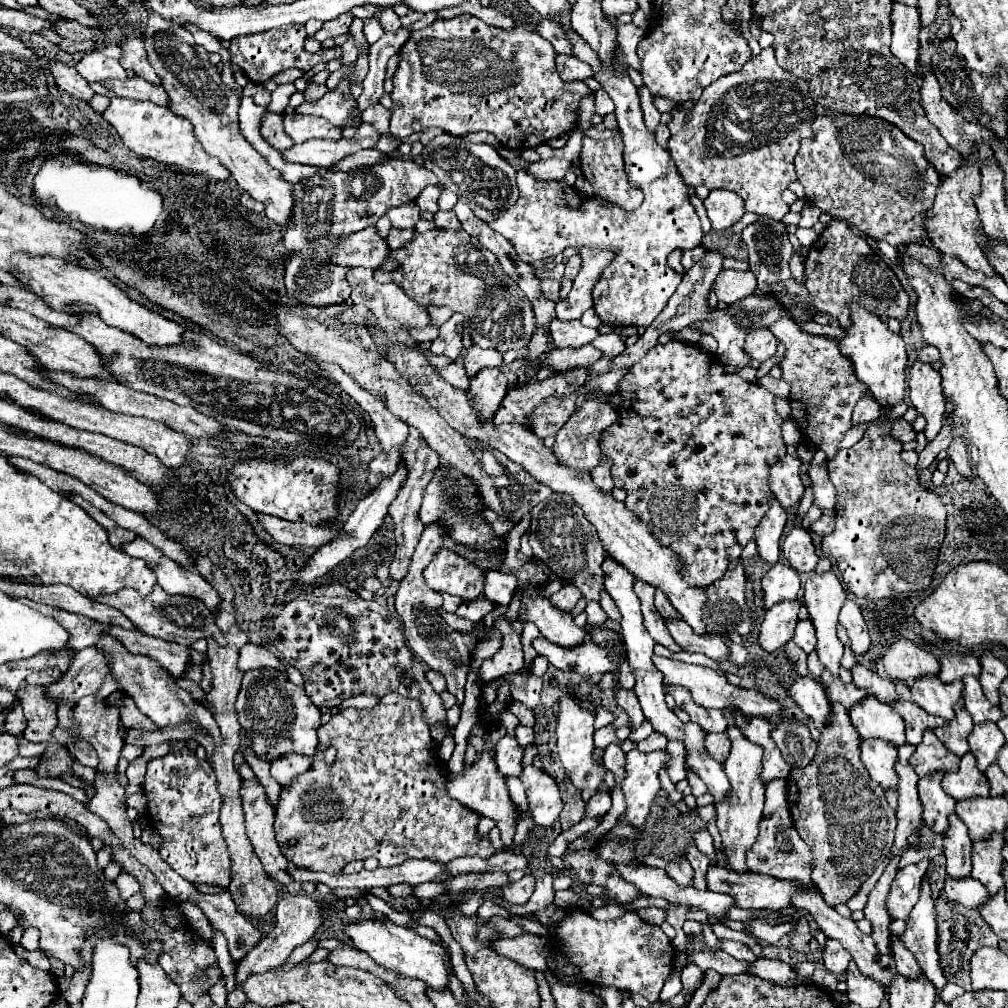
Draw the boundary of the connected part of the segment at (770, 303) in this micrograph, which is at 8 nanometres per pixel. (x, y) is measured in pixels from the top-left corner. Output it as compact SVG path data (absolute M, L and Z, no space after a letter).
M750 295L750 297L744 297L742 301L736 301L736 303L728 305L726 309L714 309L708 319L694 321L694 323L690 323L690 327L698 329L702 335L708 333L718 341L716 357L718 357L720 363L744 367L744 365L750 365L750 361L752 361L750 357L744 357L744 337L746 337L746 333L750 329L772 325L780 315L786 315L786 313L782 313L782 309L778 309L778 301L774 301L774 297Z

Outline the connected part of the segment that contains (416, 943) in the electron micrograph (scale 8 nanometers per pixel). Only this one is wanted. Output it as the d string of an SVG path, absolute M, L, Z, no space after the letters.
M370 919L370 921L360 921L360 923L348 923L344 927L344 935L354 943L356 949L368 953L372 957L374 963L394 969L398 973L402 973L404 977L416 977L420 981L424 981L428 987L436 987L442 989L442 985L448 983L448 955L444 953L444 949L424 937L418 937L412 929L406 927L398 927L388 919Z

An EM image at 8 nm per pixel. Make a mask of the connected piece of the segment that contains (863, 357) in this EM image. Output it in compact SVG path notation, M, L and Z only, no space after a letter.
M850 305L850 327L846 329L846 335L840 339L838 347L844 357L850 357L858 381L868 385L870 393L882 407L904 401L908 353L902 337L898 333L892 333L880 317L860 305Z

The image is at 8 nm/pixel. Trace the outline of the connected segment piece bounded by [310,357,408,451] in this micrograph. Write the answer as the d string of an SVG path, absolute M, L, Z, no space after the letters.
M310 357L310 361L314 361L322 371L326 371L330 377L336 379L336 383L370 415L372 419L372 427L376 437L382 443L382 449L390 449L394 445L404 445L406 437L408 437L408 425L398 419L388 407L382 395L374 395L368 393L362 385L358 385L358 381L354 377L350 377L338 363L322 363Z

